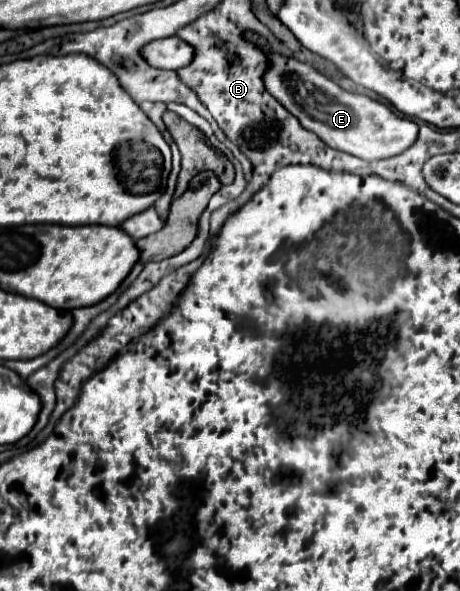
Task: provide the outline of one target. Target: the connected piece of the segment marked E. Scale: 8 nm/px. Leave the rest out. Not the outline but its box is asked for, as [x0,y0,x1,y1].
[245,31,419,161]

